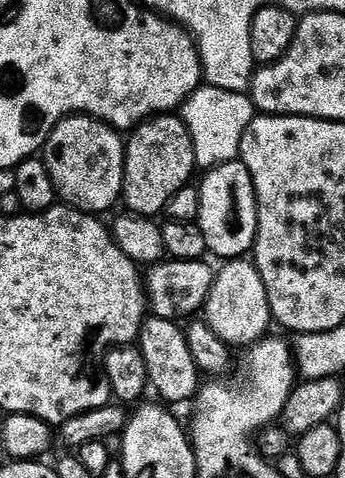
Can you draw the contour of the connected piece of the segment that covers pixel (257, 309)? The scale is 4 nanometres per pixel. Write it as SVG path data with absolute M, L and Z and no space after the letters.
M230 260L223 266L226 267L215 273L214 283L210 286L204 307L204 321L227 346L249 348L267 337L269 330L266 329L272 326L264 280L260 280L260 272L253 261Z

